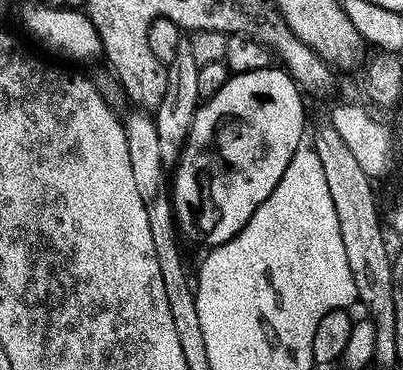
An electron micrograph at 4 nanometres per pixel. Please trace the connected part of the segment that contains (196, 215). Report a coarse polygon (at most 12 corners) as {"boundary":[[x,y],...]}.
{"boundary":[[284,69],[198,105],[171,174],[180,237],[231,240],[307,134]]}

